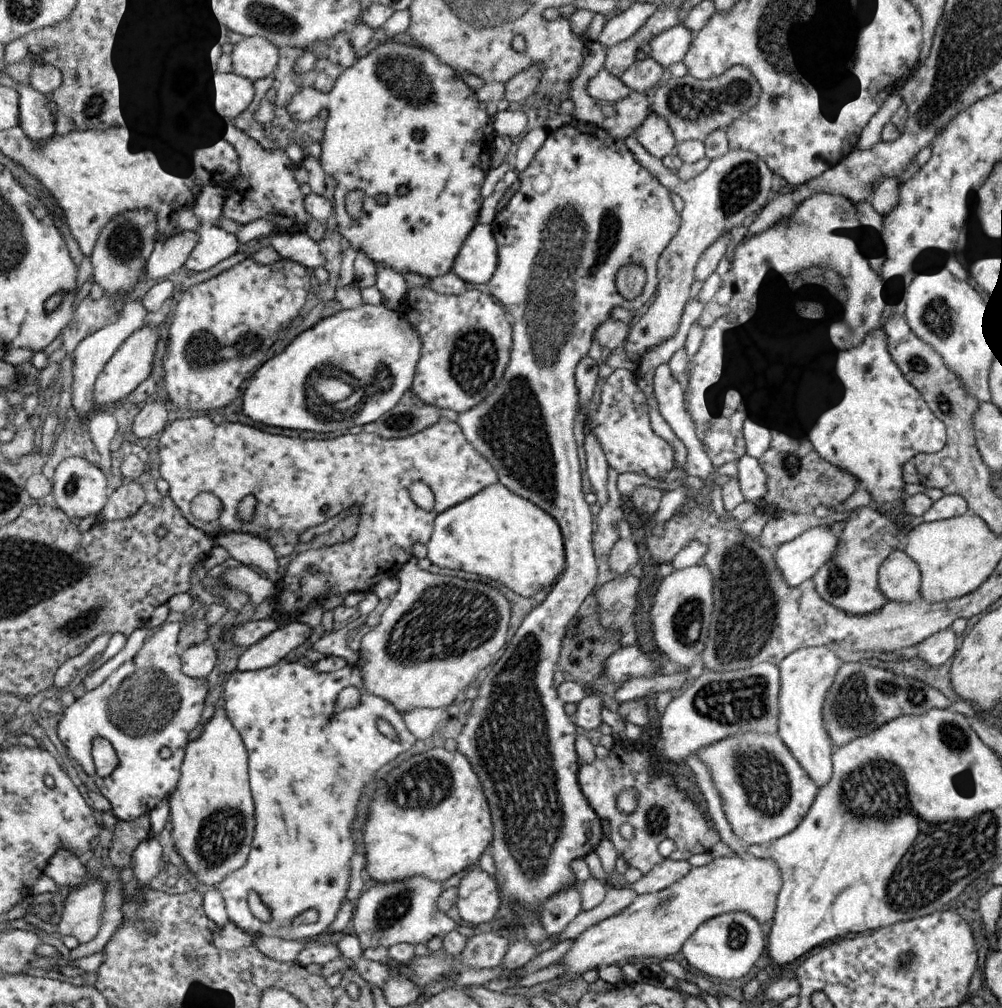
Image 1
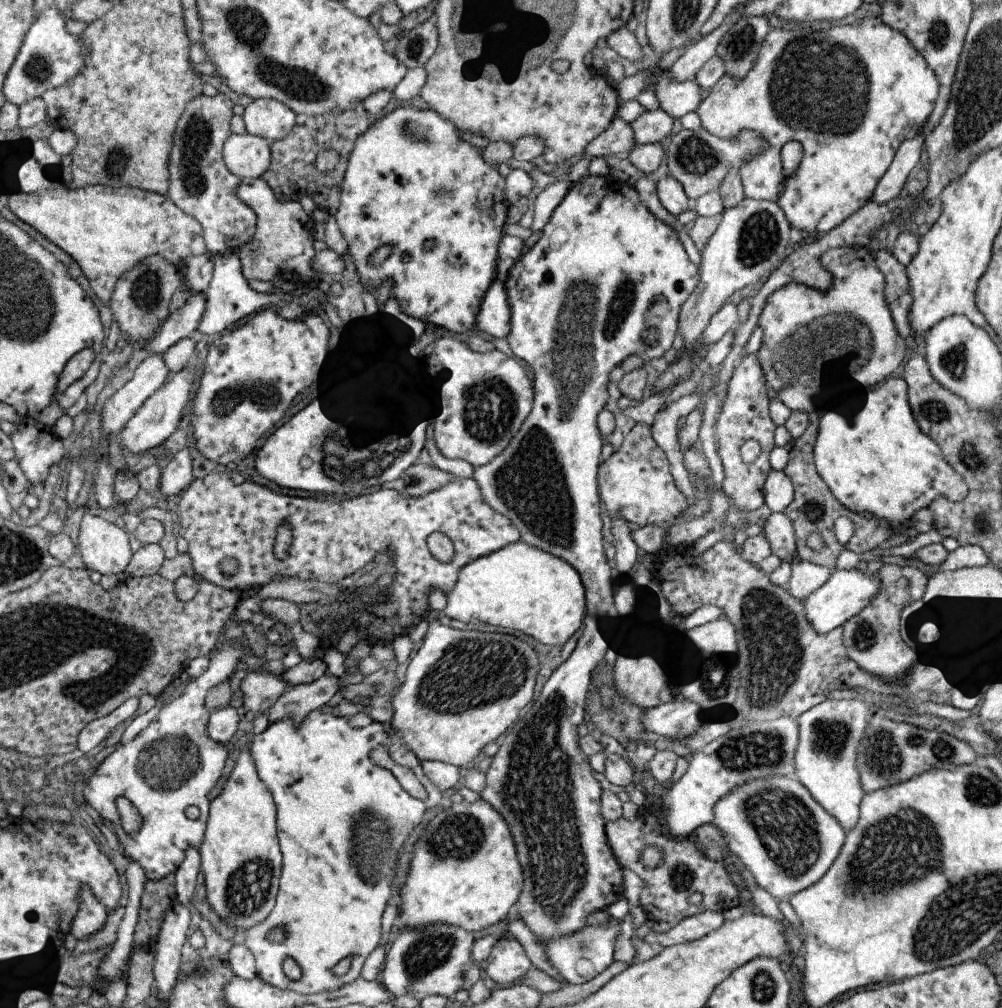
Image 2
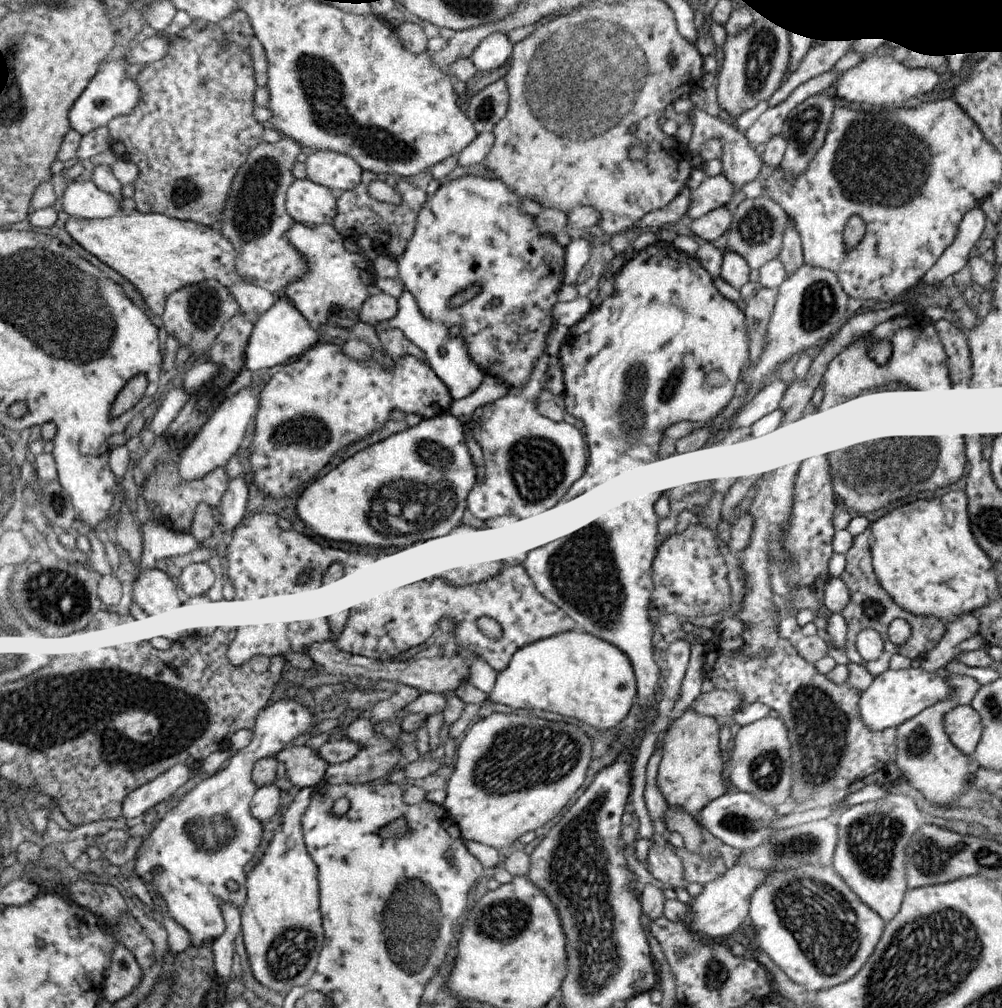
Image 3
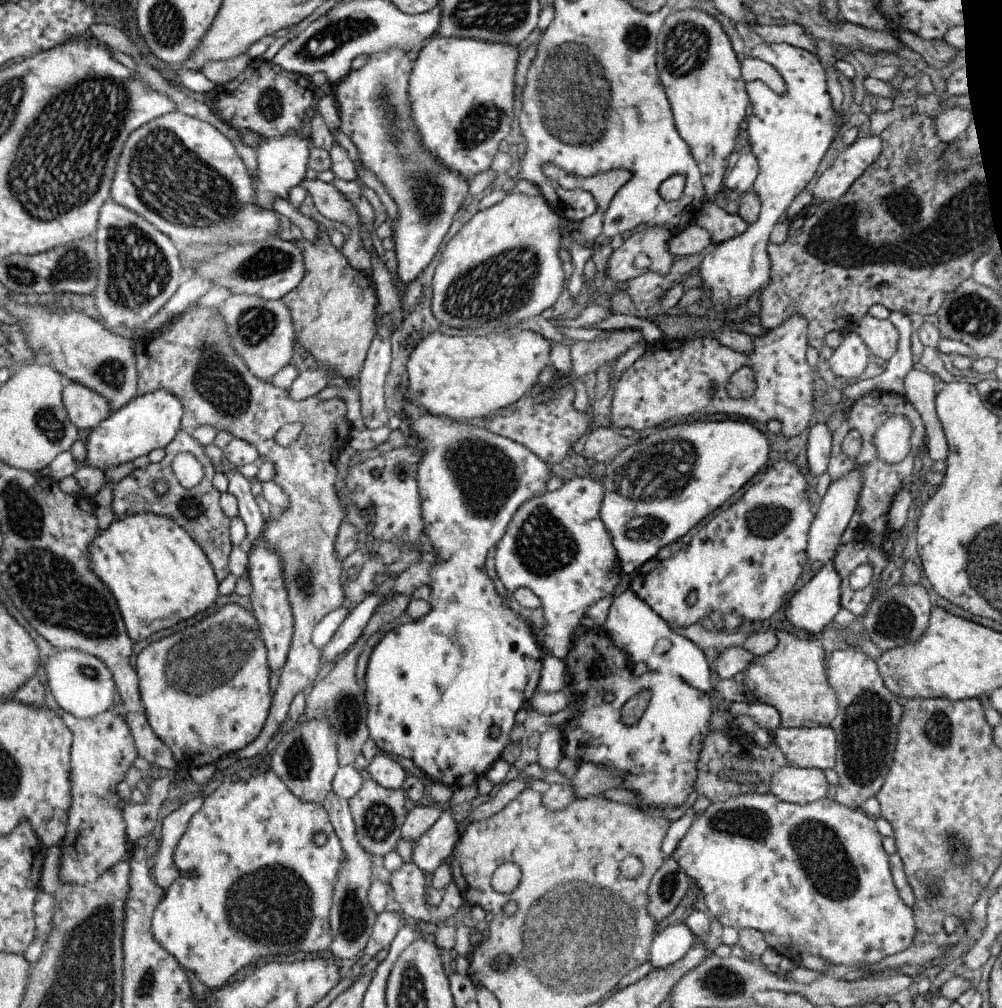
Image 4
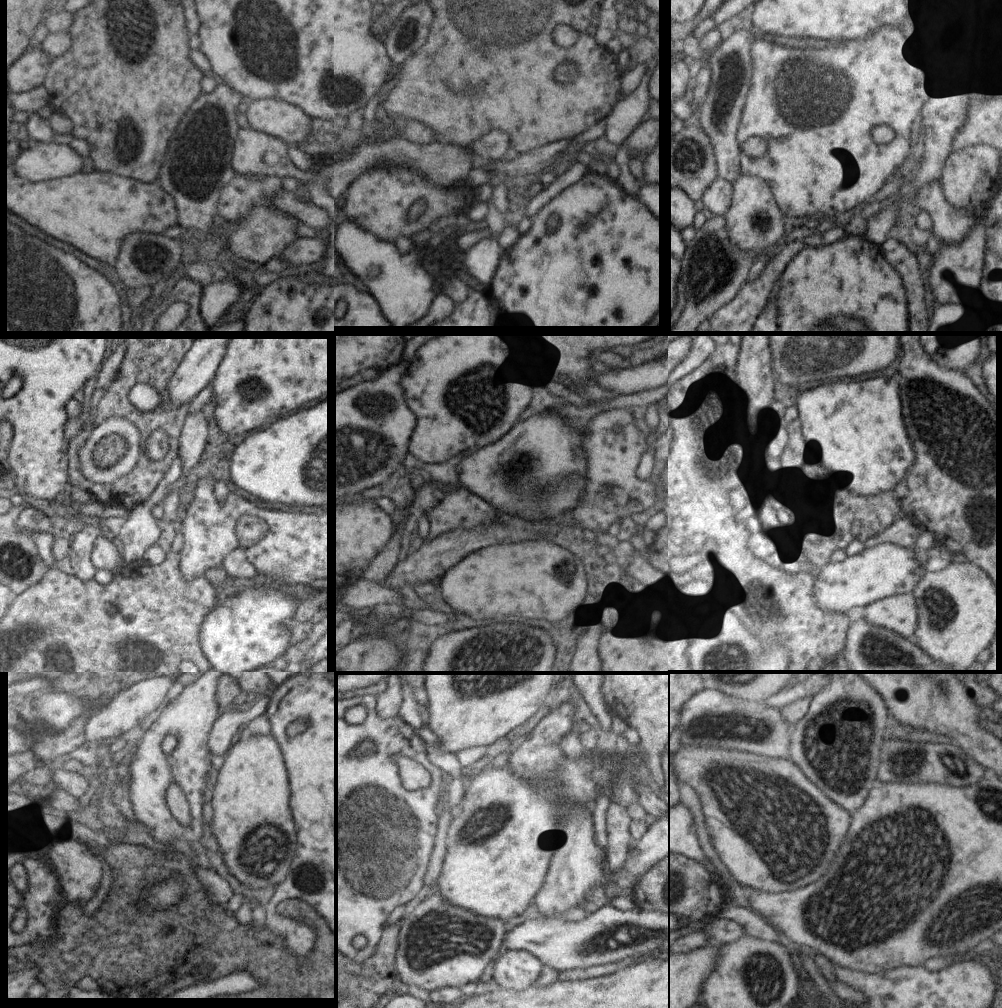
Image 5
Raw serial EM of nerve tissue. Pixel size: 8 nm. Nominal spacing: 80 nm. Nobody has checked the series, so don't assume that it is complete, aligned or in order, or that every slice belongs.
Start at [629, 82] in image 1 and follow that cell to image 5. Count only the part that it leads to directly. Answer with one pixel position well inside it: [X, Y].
[628, 111]

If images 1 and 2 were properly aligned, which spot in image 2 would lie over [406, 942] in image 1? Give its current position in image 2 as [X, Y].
[434, 999]

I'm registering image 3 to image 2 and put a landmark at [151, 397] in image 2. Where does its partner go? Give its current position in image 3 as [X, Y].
[201, 429]

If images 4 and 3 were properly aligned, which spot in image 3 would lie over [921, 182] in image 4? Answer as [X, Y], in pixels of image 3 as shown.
[90, 758]

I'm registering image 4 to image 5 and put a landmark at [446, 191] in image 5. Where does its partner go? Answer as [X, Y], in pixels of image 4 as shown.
[602, 740]

